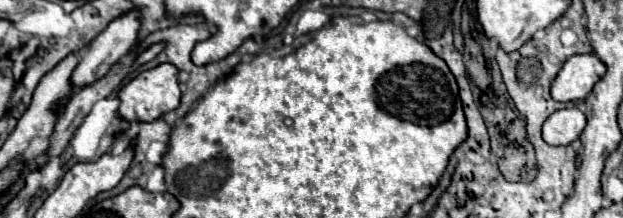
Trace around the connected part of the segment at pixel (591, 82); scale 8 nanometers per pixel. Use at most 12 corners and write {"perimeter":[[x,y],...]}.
{"perimeter":[[574,55],[552,83],[556,101],[582,101],[604,77],[594,55]]}

